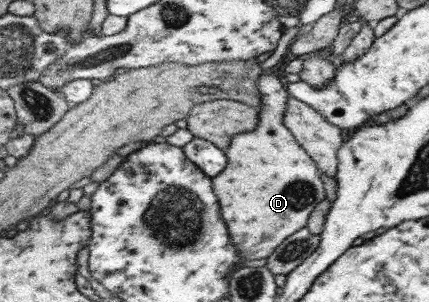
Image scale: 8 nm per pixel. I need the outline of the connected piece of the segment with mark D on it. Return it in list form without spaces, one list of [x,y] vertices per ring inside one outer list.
[[[265,72],[259,79],[258,86],[259,93],[263,96],[259,124],[254,131],[234,136],[232,145],[228,147],[228,169],[224,169],[224,173],[214,179],[216,195],[220,197],[224,217],[228,221],[228,227],[232,229],[232,239],[236,241],[238,253],[243,260],[268,259],[278,245],[307,227],[312,211],[315,211],[316,205],[322,203],[326,196],[319,165],[285,124],[285,111],[290,96],[287,87],[284,87],[278,75]]]

